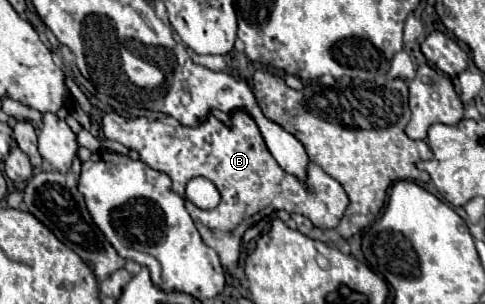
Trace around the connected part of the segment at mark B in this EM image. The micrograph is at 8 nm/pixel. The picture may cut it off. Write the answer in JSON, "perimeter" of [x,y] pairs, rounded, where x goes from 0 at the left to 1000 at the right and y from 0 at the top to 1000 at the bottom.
{"perimeter":[[[485,362],[476,375],[476,414],[452,401],[439,375],[419,388],[419,408],[402,421],[381,421],[373,408],[340,408],[332,395],[291,388],[258,388],[241,368],[212,375],[212,441],[225,461],[241,461],[270,493],[287,500],[287,520],[311,553],[340,566],[357,592],[357,625],[381,651],[381,605],[402,579],[431,586],[452,638],[456,664],[439,691],[414,691],[398,664],[381,658],[381,678],[398,717],[398,730],[414,730],[431,750],[468,763],[485,757],[497,724],[559,684],[559,691],[592,691],[596,704],[621,704],[637,717],[654,750],[691,750],[707,697],[720,671],[715,638],[703,605],[674,579],[654,539],[637,539],[633,605],[645,632],[633,625],[608,579],[584,566],[567,520],[555,507],[542,447],[526,408],[526,395],[505,362]]]}

